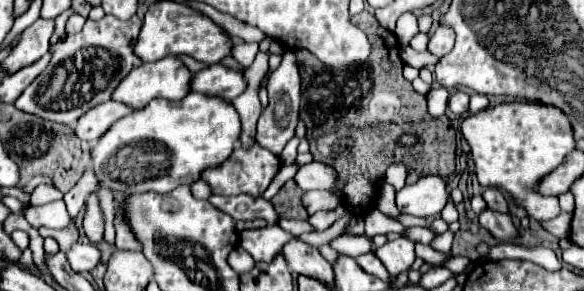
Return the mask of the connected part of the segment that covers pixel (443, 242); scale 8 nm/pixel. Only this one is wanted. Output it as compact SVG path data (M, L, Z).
M447 230L445 233L436 236L431 246L434 249L437 249L439 251L443 251L444 253L450 253L453 243L454 233L450 230Z

